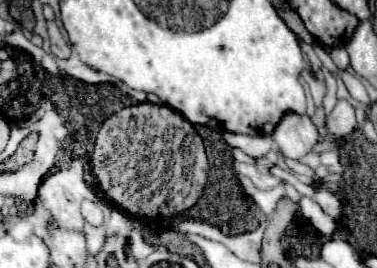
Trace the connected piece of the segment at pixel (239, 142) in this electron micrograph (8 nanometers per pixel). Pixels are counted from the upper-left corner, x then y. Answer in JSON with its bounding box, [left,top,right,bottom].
[222,132,274,158]

